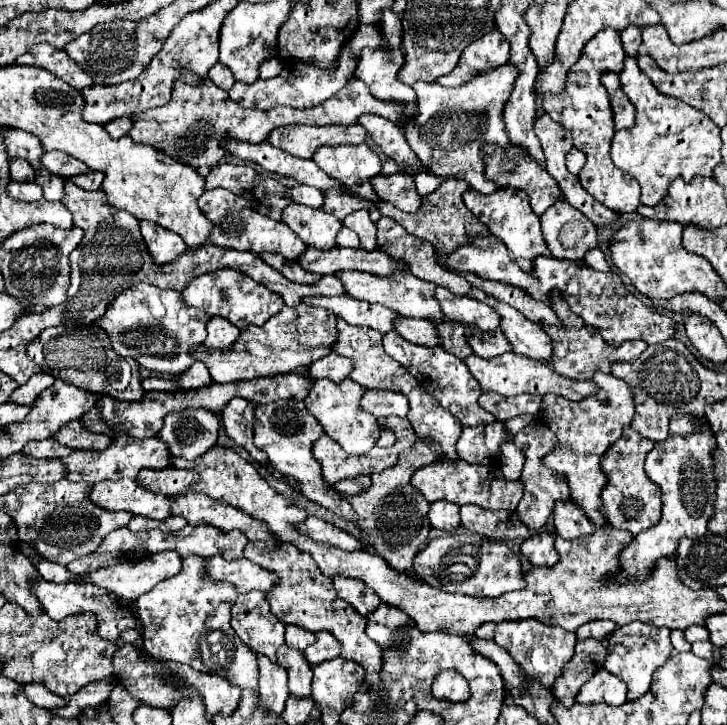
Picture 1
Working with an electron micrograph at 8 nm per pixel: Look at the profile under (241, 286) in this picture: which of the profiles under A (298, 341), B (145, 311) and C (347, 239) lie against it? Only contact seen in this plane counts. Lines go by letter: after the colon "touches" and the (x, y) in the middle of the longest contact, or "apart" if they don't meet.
A: touches (265, 322)
B: touches (193, 307)
C: apart

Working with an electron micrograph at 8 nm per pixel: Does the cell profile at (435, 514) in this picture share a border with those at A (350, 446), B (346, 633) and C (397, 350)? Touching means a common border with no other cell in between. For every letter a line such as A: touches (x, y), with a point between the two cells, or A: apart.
A: apart
B: apart
C: apart

